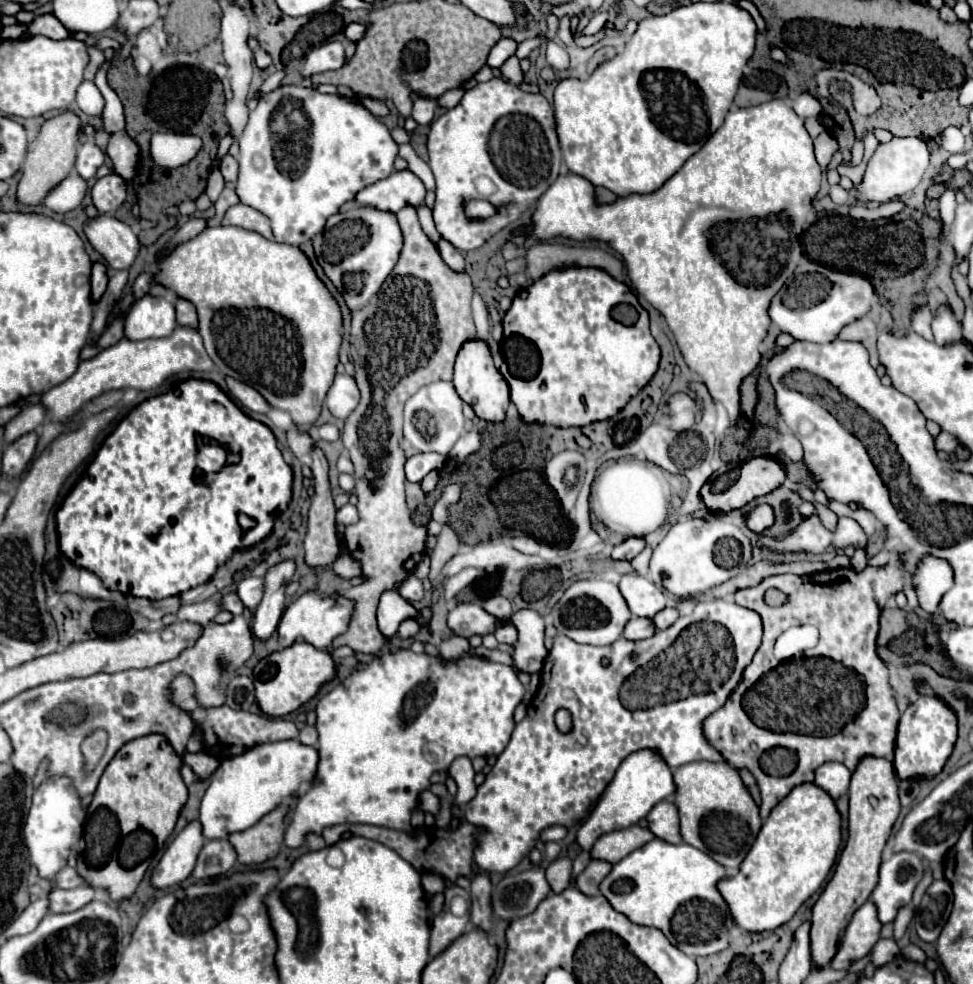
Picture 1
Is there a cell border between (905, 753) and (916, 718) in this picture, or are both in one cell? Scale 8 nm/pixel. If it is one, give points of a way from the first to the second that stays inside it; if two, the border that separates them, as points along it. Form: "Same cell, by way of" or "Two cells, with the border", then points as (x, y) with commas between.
Same cell, by way of (909, 735)

